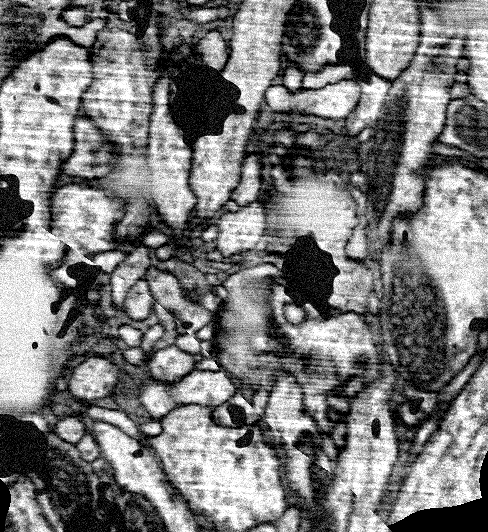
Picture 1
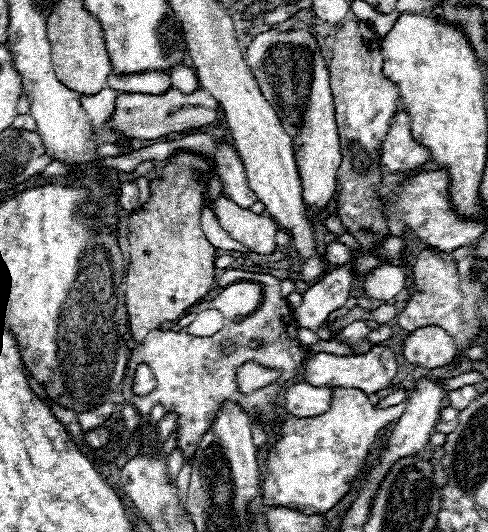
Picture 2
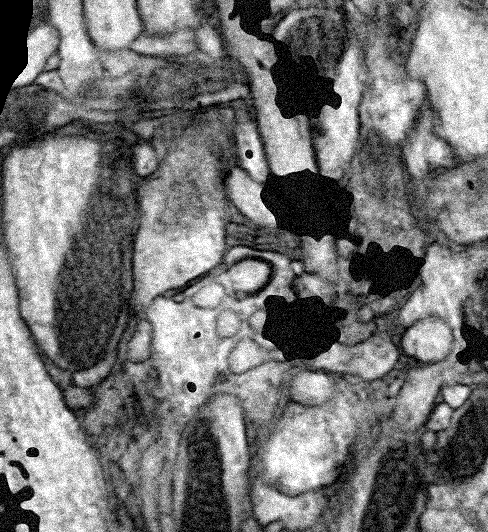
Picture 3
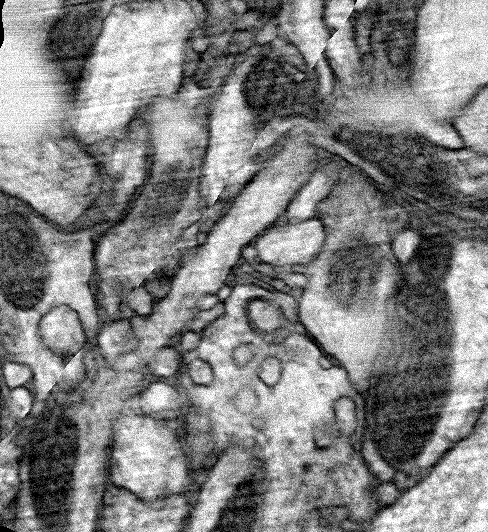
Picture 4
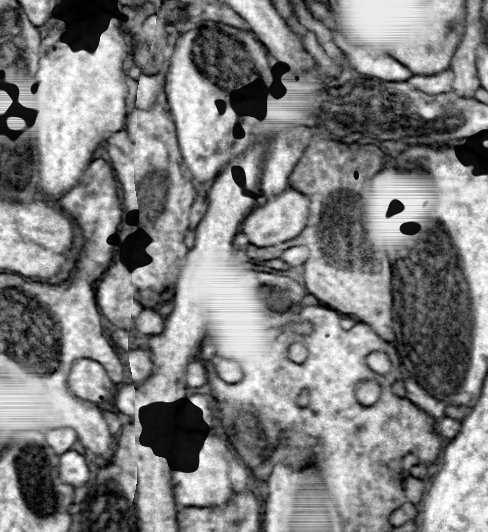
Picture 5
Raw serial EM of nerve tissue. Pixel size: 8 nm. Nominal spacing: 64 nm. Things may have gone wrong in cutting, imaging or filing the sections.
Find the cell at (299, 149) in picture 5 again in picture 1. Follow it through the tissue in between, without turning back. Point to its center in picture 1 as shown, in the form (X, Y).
(249, 192)

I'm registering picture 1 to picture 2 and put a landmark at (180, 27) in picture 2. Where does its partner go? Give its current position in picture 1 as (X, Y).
(292, 16)

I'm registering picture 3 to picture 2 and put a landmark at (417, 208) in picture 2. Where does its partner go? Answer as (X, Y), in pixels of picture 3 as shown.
(430, 203)

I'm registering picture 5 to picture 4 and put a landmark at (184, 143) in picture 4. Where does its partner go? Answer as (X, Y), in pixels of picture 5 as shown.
(152, 134)

